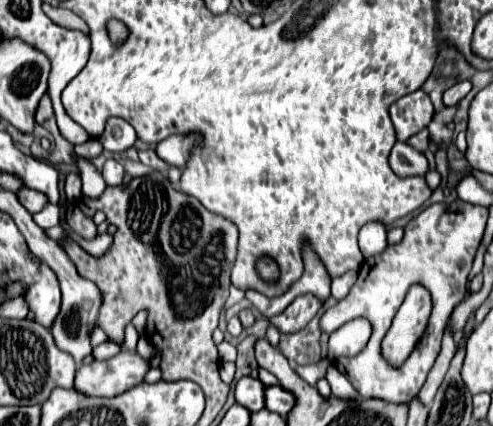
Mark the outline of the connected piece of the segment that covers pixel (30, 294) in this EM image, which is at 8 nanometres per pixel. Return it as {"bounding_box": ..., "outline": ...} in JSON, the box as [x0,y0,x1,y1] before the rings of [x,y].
{"bounding_box":[25,264,61,328],"outline":[[[41,264],[35,284],[25,292],[25,300],[33,318],[41,326],[51,328],[61,310],[61,286],[57,274],[47,264]]]}

